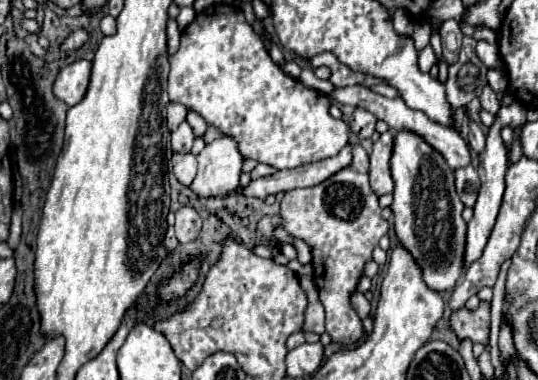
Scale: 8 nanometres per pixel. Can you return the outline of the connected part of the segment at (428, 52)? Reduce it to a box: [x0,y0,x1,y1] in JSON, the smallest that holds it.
[418,45,436,73]

